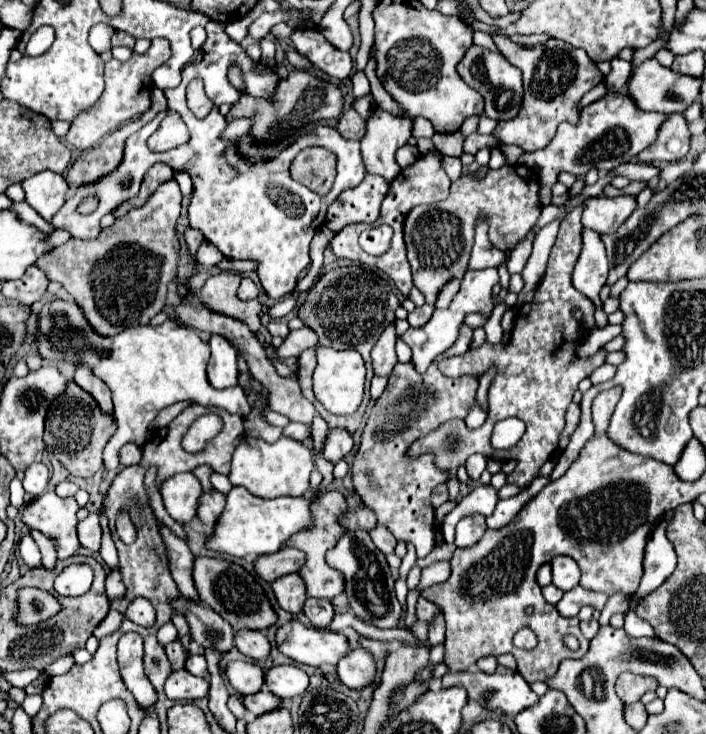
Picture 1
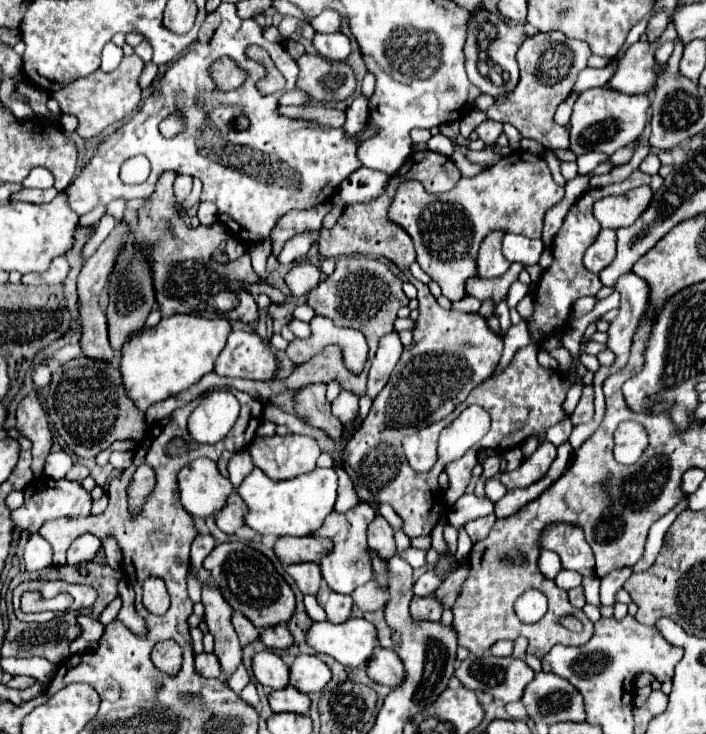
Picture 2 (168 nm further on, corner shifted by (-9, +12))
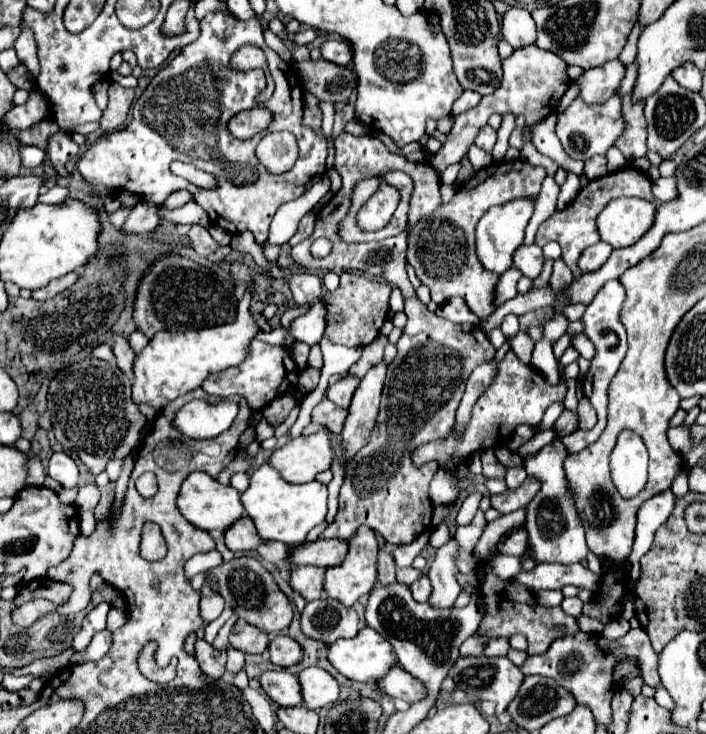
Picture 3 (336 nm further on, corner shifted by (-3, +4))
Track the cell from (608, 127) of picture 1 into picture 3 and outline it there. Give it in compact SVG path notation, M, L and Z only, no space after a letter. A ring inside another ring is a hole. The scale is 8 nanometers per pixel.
M613 96L603 104L585 104L581 98L575 98L573 104L557 118L557 136L565 148L565 152L573 160L589 160L595 154L607 154L611 146L615 146L617 138L625 132L625 120L621 114L621 98Z

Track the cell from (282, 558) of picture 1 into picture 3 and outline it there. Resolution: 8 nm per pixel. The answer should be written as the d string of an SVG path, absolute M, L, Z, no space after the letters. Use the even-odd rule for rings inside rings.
M315 540L305 542L289 552L289 562L293 566L321 566L331 568L343 562L347 554L347 542L345 540Z

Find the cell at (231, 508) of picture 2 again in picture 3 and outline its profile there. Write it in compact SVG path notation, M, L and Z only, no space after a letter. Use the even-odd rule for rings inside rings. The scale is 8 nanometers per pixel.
M241 516L241 520L231 524L229 530L225 532L225 544L233 552L255 550L261 542L263 540L257 536L255 524L253 524L253 520L249 516Z

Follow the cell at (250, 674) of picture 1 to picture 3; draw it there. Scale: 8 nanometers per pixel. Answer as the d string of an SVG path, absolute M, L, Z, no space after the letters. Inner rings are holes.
M285 668L263 672L261 688L279 706L301 706L303 704L297 678L293 674L289 674Z

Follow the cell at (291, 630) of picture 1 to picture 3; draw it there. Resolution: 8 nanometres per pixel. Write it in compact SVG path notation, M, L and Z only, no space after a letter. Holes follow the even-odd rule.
M363 626L355 638L329 644L327 660L357 682L379 680L397 662L391 644L369 626Z

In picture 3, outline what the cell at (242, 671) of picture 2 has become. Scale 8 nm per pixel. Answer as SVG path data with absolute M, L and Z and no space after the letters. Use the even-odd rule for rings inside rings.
M229 648L227 650L227 666L225 666L225 680L233 682L237 672L241 672L245 666L245 654L241 650Z

